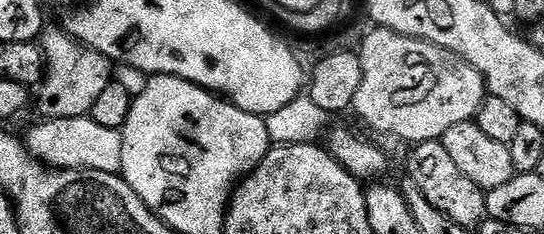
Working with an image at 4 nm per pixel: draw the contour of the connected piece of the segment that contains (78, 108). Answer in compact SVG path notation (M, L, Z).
M47 26L40 36L40 46L45 57L46 69L42 86L38 93L38 111L43 120L85 118L92 104L101 96L105 86L113 82L113 62L103 55L85 47L77 39L71 38L61 27Z

